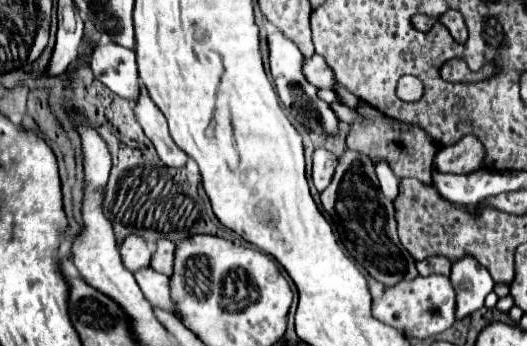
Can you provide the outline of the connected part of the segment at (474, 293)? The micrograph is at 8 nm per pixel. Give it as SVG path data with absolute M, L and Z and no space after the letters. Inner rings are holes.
M465 256L453 264L449 280L457 292L457 320L463 320L471 316L471 312L479 310L485 296L493 290L493 278L471 256Z

